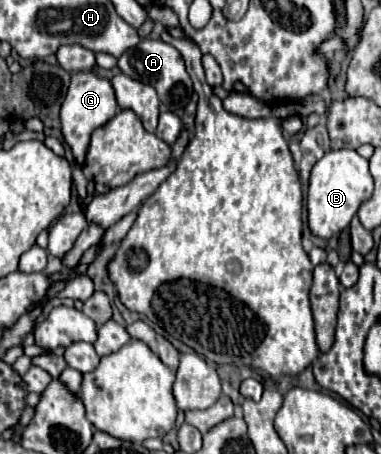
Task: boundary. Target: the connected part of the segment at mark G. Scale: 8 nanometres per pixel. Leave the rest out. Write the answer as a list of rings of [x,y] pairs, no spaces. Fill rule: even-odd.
[[[85,70],[85,72],[75,72],[71,76],[71,84],[67,90],[67,96],[61,104],[61,130],[65,136],[65,142],[71,146],[73,156],[79,164],[83,164],[87,146],[89,146],[89,136],[91,132],[105,124],[107,120],[111,120],[117,112],[117,100],[115,100],[115,92],[113,86],[107,78],[99,76],[93,70]]]

